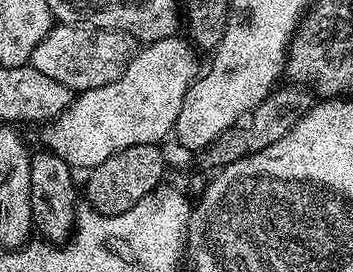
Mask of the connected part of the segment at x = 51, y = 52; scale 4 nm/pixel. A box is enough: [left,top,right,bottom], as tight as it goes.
[30,24,137,92]

